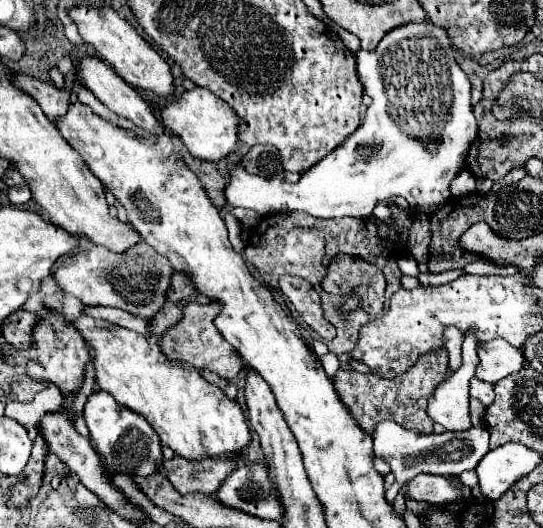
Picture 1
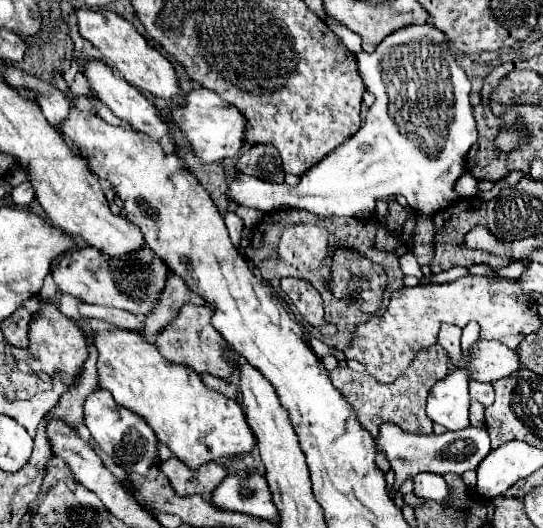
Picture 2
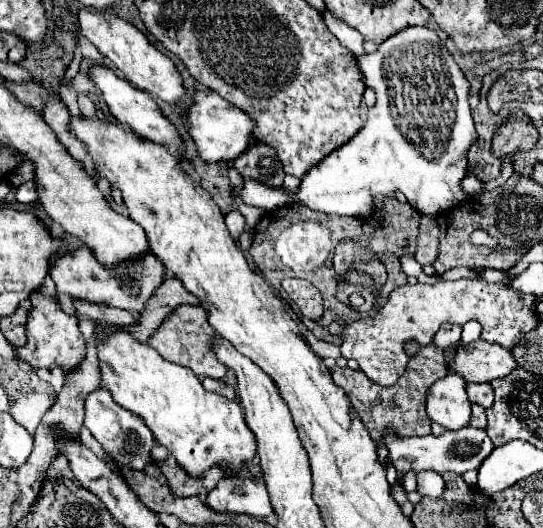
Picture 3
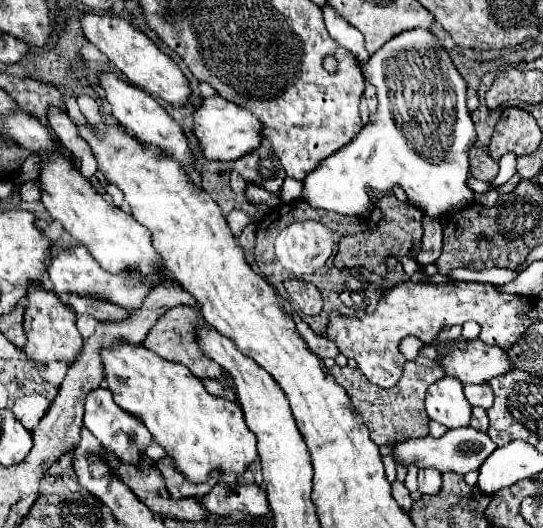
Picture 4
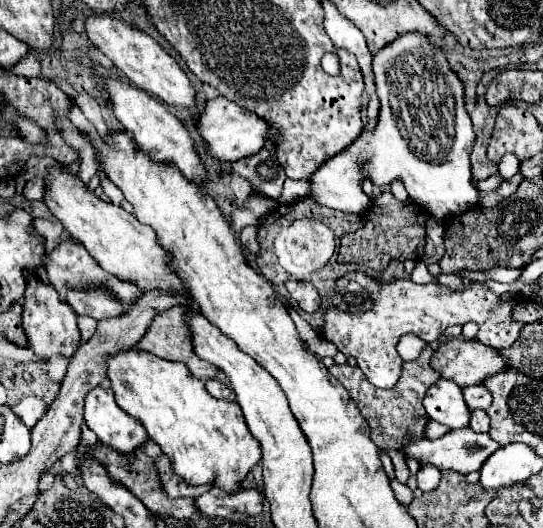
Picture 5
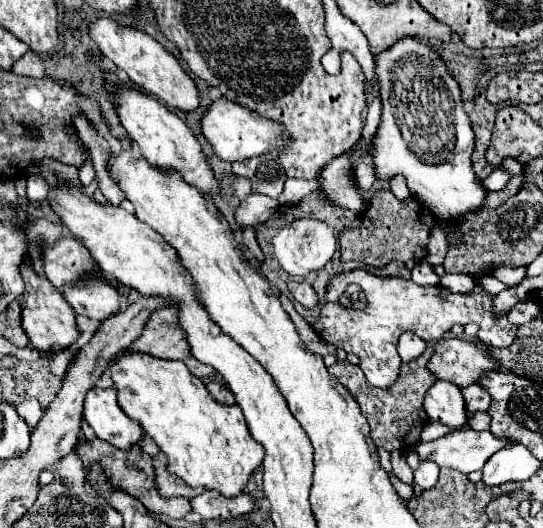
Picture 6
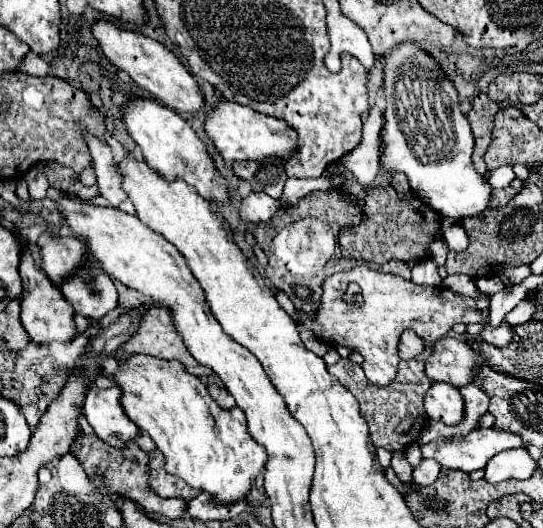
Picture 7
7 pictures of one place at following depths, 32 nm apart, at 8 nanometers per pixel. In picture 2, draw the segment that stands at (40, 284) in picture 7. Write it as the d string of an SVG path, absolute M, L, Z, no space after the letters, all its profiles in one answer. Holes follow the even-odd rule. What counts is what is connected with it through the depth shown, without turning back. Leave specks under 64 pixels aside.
M40 302L40 304L42 308L33 315L30 322L28 348L11 347L12 355L16 361L26 362L32 374L48 374L50 378L58 374L64 388L70 388L78 384L82 366L88 358L88 342L84 340L76 320L66 318L54 304L48 304L48 302Z

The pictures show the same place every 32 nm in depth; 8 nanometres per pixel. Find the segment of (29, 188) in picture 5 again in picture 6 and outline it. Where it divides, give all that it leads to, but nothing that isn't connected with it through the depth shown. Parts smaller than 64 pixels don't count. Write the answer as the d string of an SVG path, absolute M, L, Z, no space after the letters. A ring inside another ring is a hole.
M38 174L30 176L28 178L28 186L26 186L28 200L32 200L32 202L34 200L46 200L46 194L48 194L48 182Z

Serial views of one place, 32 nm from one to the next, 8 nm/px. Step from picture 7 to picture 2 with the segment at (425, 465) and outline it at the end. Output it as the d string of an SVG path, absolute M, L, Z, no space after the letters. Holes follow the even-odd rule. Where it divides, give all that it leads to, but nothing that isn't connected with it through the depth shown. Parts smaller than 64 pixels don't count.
M428 472L414 476L414 490L412 492L422 500L434 500L434 502L446 502L446 498L450 496L446 480L442 476L428 474Z

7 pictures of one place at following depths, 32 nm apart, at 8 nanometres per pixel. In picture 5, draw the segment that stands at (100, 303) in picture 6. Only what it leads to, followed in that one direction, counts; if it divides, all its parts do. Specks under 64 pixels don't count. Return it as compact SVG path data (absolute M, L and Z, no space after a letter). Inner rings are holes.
M68 290L66 298L76 314L86 314L86 316L92 316L96 320L116 318L116 316L126 314L124 306L106 290L92 290L92 292Z

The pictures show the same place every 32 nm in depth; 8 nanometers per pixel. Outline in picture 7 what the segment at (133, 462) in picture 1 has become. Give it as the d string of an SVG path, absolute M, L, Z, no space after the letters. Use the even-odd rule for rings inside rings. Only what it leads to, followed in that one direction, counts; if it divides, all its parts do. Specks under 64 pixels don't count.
M90 388L84 400L84 416L94 428L96 436L116 448L134 442L140 428L120 408L120 388Z

